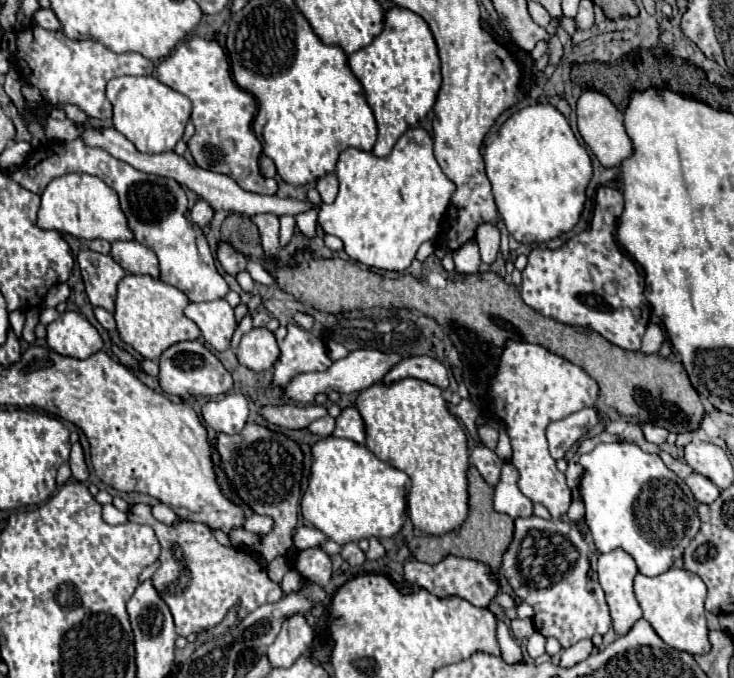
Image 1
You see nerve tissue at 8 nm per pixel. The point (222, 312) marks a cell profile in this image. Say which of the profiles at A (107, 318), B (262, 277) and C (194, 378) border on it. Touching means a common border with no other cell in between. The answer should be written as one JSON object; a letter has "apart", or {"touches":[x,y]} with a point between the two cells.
{"A":"apart","B":"apart","C":{"touches":[207,345]}}

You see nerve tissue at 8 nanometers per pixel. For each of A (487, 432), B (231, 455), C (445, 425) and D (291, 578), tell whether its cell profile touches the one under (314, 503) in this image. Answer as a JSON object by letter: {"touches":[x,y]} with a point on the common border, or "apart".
{"A":"apart","B":{"touches":[298,503]},"C":{"touches":[395,468]},"D":"apart"}

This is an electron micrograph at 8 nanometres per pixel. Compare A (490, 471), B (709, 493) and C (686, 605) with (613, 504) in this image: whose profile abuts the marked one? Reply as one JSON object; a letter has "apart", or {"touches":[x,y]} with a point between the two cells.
{"A":"apart","B":{"touches":[691,491]},"C":{"touches":[656,574]}}

